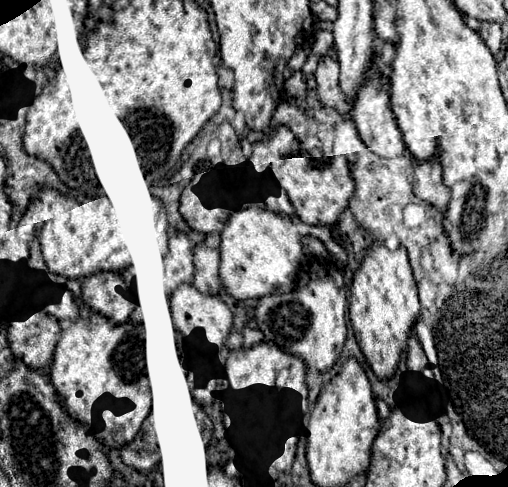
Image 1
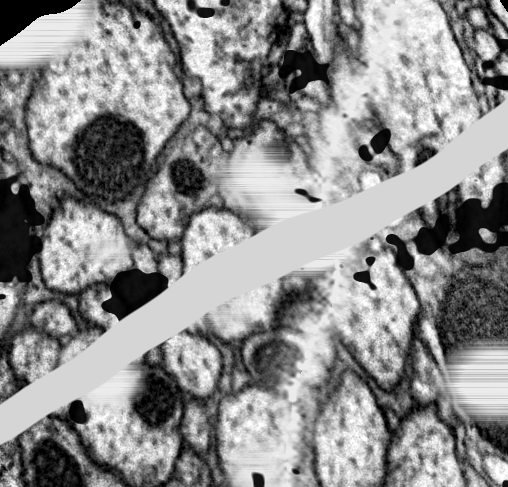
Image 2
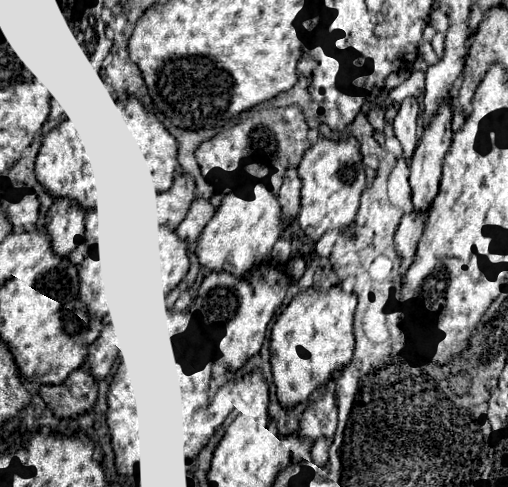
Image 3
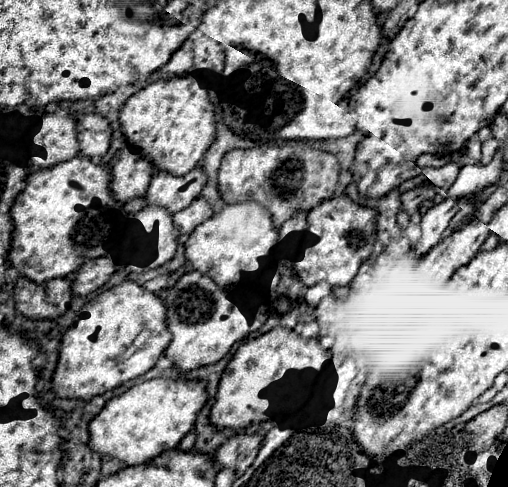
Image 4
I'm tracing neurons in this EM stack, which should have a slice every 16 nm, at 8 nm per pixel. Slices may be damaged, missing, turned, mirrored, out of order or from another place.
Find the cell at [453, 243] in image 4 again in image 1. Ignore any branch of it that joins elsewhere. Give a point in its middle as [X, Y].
[372, 115]

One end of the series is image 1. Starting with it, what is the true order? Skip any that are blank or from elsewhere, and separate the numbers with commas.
1, 2, 3, 4

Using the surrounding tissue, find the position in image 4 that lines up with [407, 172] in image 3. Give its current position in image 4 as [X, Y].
[416, 263]

